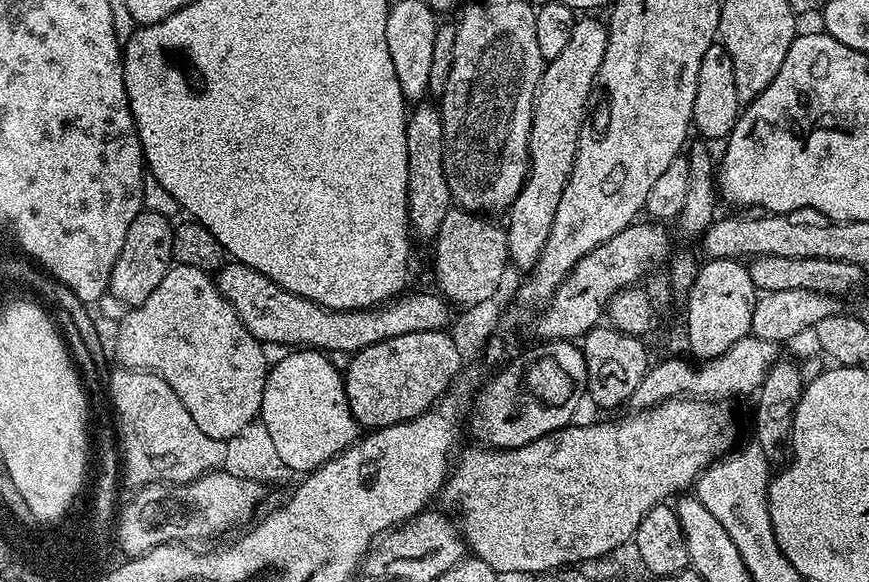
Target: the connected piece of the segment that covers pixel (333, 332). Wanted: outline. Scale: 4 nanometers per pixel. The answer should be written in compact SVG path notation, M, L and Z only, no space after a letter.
M225 263L215 281L216 288L234 306L238 318L242 318L246 330L268 346L292 344L288 346L314 348L325 354L361 352L366 346L374 346L374 342L386 342L386 338L398 338L402 334L443 332L454 319L448 301L435 291L416 292L413 296L402 294L374 308L330 310L298 294L290 294L290 290L266 278L266 274L245 264Z

